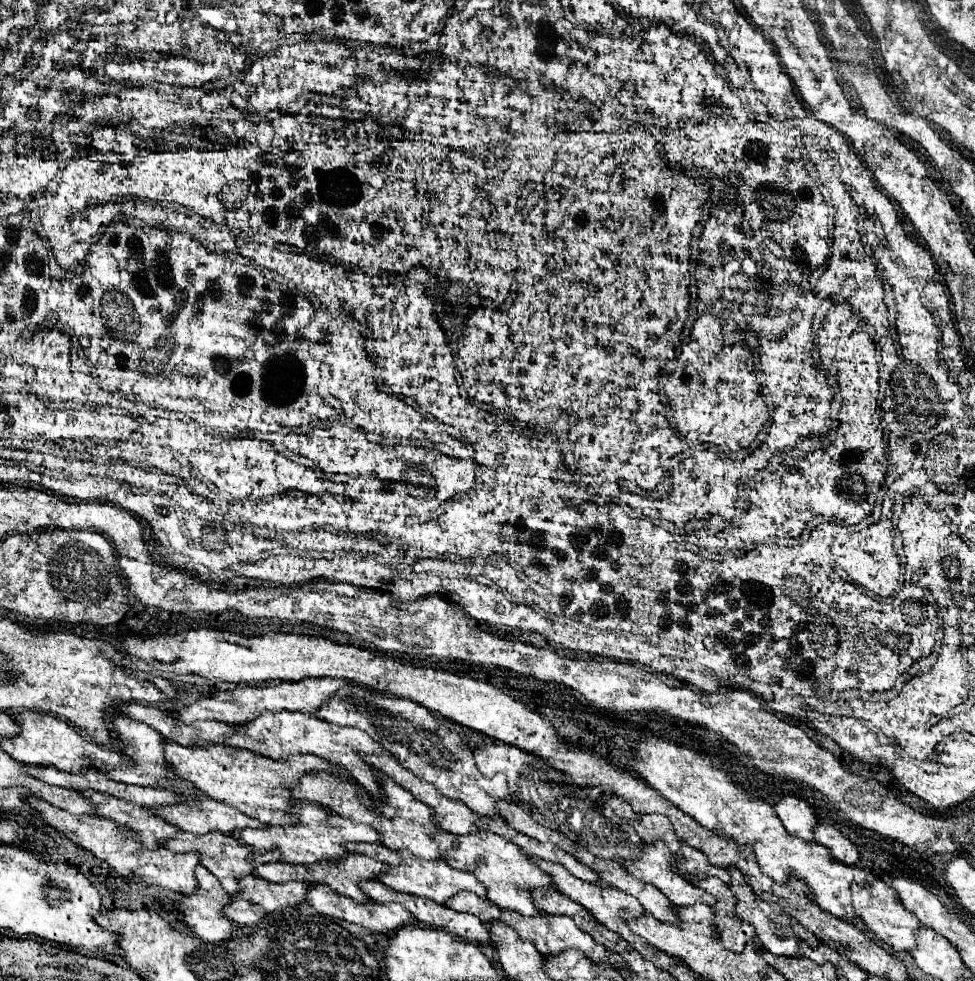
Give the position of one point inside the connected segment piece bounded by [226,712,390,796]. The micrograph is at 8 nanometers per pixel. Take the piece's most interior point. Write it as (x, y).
(278, 734)

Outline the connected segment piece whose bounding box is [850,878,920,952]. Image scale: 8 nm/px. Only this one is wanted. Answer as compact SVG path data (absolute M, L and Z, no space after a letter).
M874 878L870 884L852 884L852 904L858 912L858 918L866 924L868 930L872 930L882 942L886 942L894 952L908 952L914 948L914 932L920 928L920 922L914 914L910 914L898 900L896 892L882 882L880 878Z

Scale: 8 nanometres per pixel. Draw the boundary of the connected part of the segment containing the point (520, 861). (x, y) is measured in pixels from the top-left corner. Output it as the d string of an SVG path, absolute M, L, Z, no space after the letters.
M438 832L432 836L432 840L436 842L442 860L456 870L474 874L476 880L486 886L486 898L498 904L500 908L510 908L518 910L524 916L534 916L538 908L532 902L530 890L536 886L554 888L550 876L544 874L538 866L534 866L530 858L516 844L506 842L502 836L488 832L470 832L466 836Z

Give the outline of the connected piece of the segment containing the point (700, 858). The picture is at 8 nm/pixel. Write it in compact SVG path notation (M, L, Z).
M682 842L680 854L682 854L682 858L674 862L674 870L676 870L676 872L688 872L688 874L698 872L698 874L696 874L698 878L704 878L704 876L718 876L718 878L722 878L722 880L728 884L730 874L728 874L724 868L710 866L708 860L706 860L706 856L704 856L702 852L694 850L692 846L688 846L686 842Z

